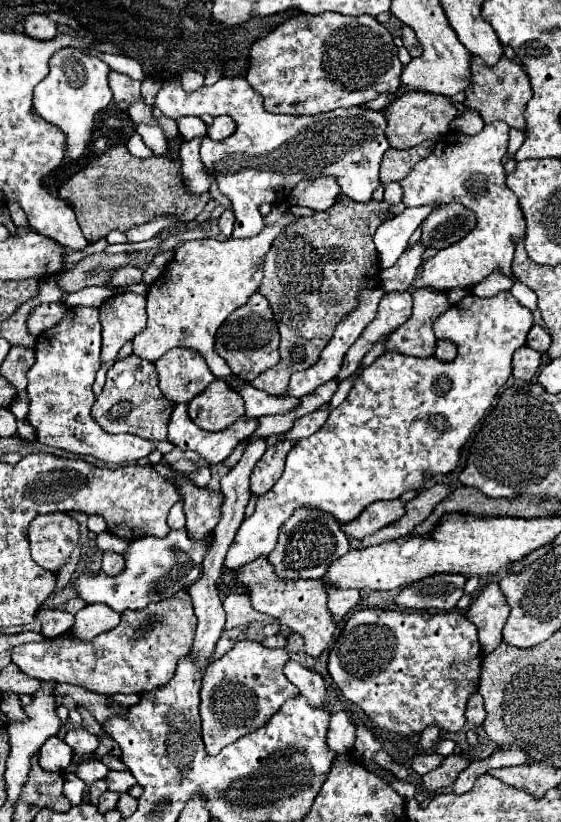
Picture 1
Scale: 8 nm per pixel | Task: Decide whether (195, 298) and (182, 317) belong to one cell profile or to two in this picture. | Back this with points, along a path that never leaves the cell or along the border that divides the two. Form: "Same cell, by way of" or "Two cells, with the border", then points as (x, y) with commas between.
Same cell, by way of (191, 310)

